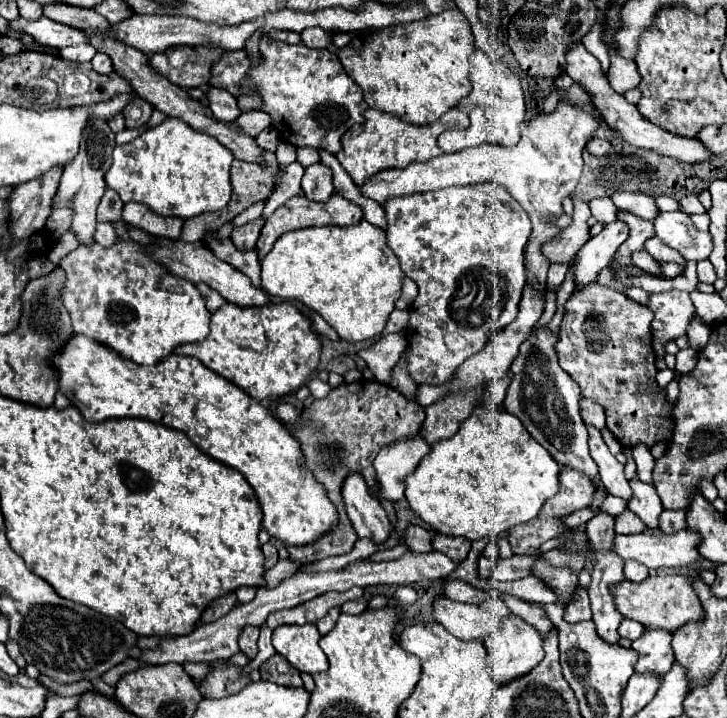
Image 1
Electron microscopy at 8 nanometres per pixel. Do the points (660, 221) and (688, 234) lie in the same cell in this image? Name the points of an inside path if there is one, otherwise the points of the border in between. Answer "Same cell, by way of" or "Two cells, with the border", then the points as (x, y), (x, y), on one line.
Same cell, by way of (674, 227)

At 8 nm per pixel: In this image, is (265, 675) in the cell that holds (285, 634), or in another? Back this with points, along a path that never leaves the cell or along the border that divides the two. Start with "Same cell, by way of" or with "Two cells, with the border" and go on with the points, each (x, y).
Two cells, with the border (276, 654), (282, 655), (282, 657), (286, 659), (286, 661), (290, 663), (292, 667), (298, 669), (298, 671), (300, 671), (301, 674)

